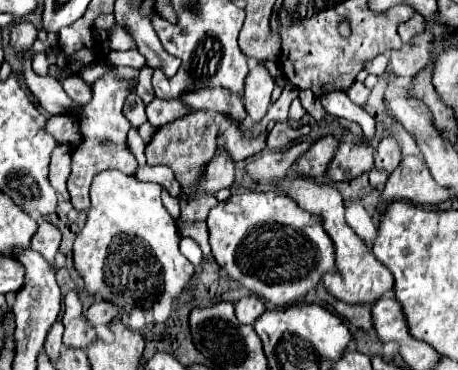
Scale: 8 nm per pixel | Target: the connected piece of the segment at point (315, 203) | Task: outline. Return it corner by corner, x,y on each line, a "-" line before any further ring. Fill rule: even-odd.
296,177
284,183
280,187
280,193
290,195
292,199
298,201
298,205
302,205
302,209
316,213
324,219
324,229
330,235
336,249
336,267
338,267
338,273
324,275
324,287
332,297
348,305
372,305
382,295
394,291
394,277
390,275
390,271
382,263
378,263
378,259
372,255
368,245
346,223
344,203
338,189
334,189
332,185
318,185
306,177

